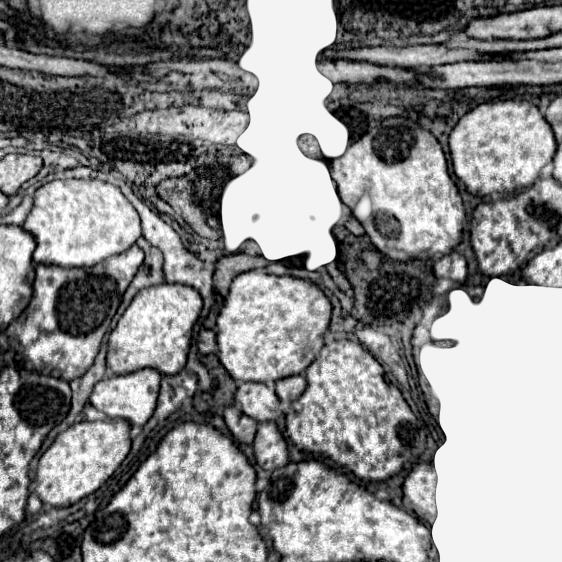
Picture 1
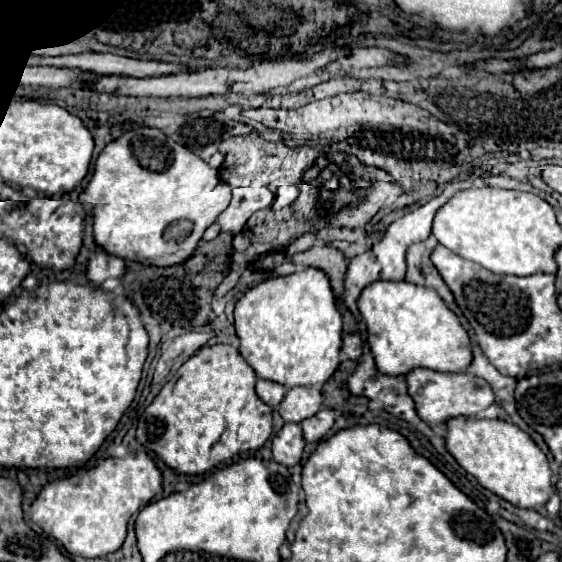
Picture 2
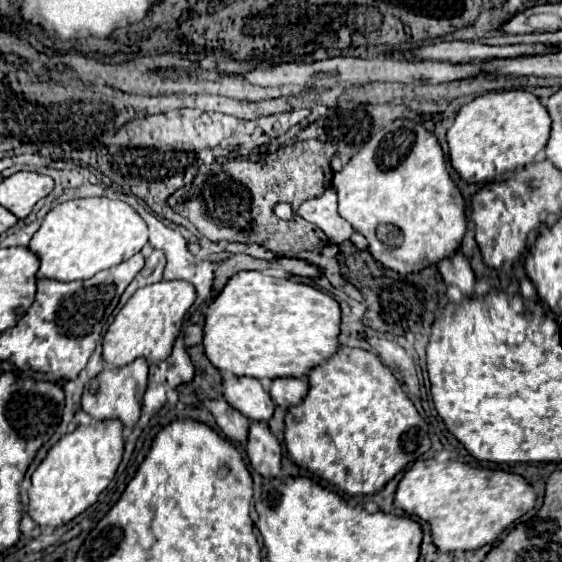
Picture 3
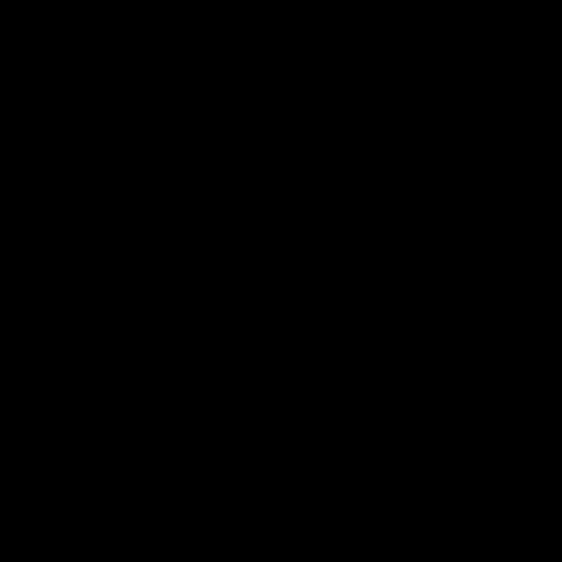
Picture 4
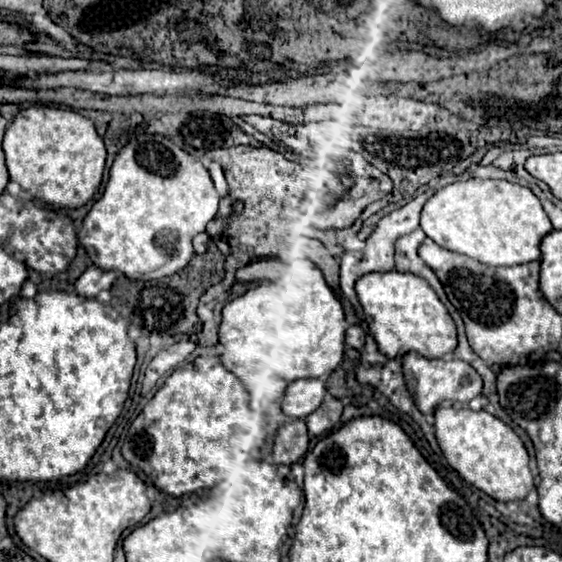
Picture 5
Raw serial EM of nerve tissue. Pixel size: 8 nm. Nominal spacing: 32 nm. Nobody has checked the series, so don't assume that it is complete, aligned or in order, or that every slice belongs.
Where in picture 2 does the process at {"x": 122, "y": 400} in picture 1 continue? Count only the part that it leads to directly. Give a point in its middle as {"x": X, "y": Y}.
{"x": 442, "y": 397}

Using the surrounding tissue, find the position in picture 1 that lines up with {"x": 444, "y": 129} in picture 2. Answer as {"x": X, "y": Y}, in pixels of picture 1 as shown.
{"x": 113, "y": 130}

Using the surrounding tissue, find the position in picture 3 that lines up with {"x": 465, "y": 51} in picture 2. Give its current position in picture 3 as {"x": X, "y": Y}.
{"x": 86, "y": 56}

